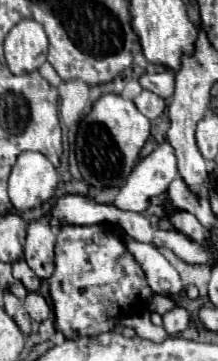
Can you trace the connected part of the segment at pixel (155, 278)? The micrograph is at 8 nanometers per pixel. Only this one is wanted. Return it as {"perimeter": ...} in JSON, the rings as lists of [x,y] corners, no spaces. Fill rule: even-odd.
{"perimeter":[[[123,235],[123,239],[127,243],[127,249],[135,257],[135,261],[143,267],[153,293],[177,295],[183,291],[183,281],[177,269],[159,253],[155,245],[143,245],[139,241],[129,239],[127,235]]]}

